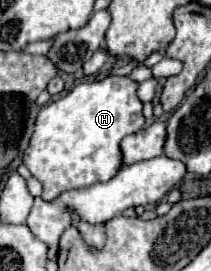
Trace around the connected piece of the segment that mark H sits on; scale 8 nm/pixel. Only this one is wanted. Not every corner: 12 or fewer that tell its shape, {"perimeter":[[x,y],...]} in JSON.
{"perimeter":[[108,75],[44,105],[24,165],[50,201],[114,177],[144,127]]}

